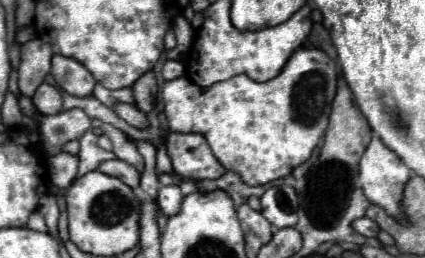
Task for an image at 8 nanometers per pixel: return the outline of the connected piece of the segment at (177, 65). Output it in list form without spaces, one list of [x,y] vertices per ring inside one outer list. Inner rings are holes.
[[[168,59],[168,61],[164,63],[164,67],[162,67],[162,77],[164,77],[166,81],[178,79],[178,77],[182,77],[182,75],[184,75],[184,65],[182,65],[180,61]]]

